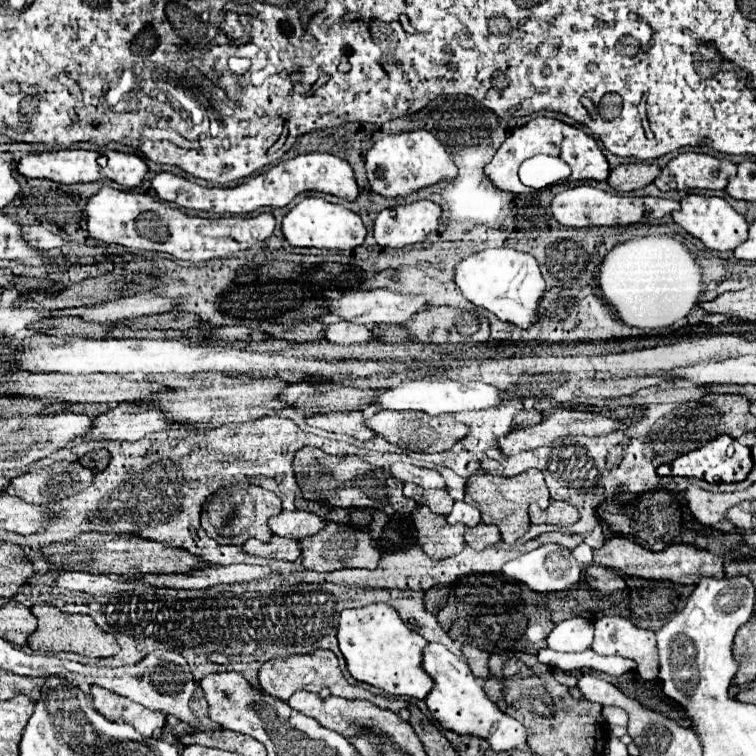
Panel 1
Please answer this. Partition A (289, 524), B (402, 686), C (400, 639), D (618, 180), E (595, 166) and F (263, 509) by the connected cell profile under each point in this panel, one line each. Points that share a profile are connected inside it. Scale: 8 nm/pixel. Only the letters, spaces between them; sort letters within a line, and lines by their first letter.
A
B C
D
E
F

